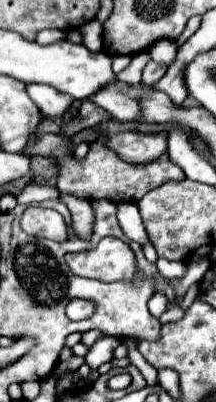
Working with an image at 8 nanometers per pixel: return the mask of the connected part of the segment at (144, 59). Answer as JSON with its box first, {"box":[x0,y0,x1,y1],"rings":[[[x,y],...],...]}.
{"box":[116,53,150,85],"rings":[[[148,53],[134,55],[132,61],[130,61],[130,65],[128,65],[124,71],[120,71],[120,73],[116,75],[116,79],[124,81],[124,83],[130,83],[130,85],[138,85],[138,83],[140,83],[142,69],[144,69],[144,65],[146,65],[148,61],[150,61],[150,55],[148,55]]]}

